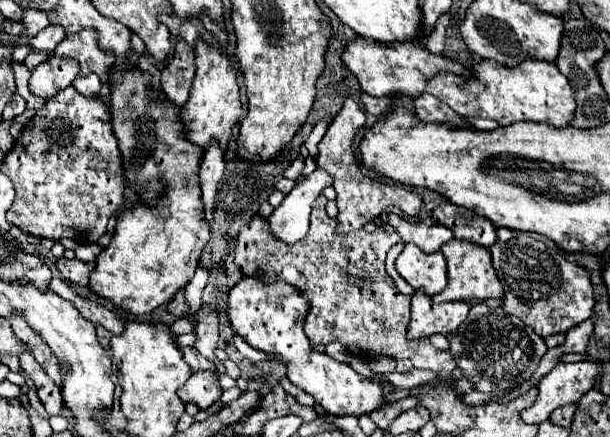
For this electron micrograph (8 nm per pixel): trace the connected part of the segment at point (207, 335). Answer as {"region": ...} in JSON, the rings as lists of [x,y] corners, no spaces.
{"region":[[[201,306],[197,312],[197,324],[193,328],[197,332],[197,342],[195,348],[207,358],[215,360],[215,348],[217,348],[217,338],[219,338],[219,320],[215,308]]]}

